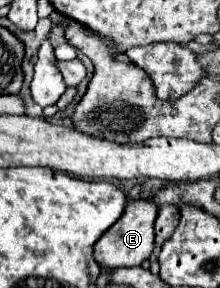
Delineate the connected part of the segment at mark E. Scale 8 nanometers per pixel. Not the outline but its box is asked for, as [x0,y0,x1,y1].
[95,199,157,267]

